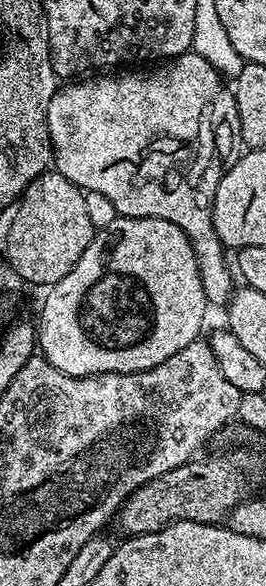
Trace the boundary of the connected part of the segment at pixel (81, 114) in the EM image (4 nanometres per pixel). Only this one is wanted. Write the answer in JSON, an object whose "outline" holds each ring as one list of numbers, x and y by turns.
{"outline":[[179,54,156,66,159,66,156,70,147,70,144,74,115,72,112,78,91,76,60,85,53,100,49,100,47,113,53,166,80,190,101,192,113,204,116,215,160,218,177,224,191,241,197,256,201,288,205,288,208,303,223,308,231,301,237,282,229,269,228,251,213,228,213,200,223,171,239,159,243,146,235,96,223,75,200,54]]}

